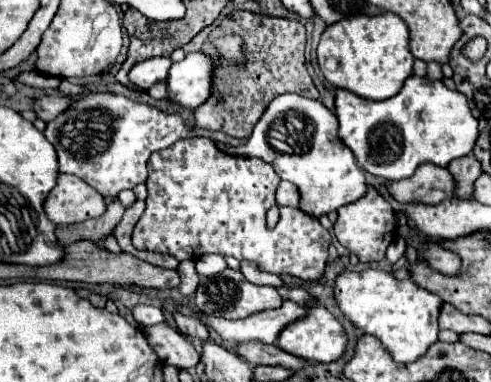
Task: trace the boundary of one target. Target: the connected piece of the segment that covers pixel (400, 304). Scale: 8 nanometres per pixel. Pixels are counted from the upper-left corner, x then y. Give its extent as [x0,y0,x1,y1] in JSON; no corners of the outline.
[336,269,444,361]

